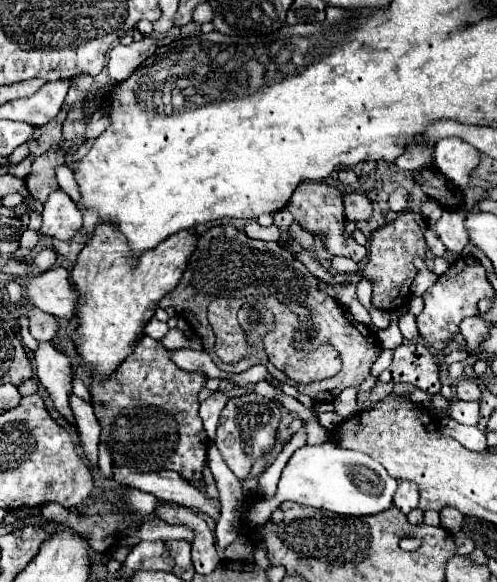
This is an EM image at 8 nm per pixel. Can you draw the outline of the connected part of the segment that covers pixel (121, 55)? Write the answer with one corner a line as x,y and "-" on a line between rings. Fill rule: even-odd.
144,37
142,41
134,41
132,45
124,47
124,45
116,45
110,49
110,57
108,57
108,83
118,83
118,81
126,81
126,77
130,73
134,73
134,69
148,59
152,53
156,51
156,39
152,37

